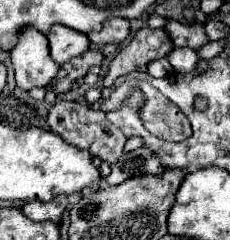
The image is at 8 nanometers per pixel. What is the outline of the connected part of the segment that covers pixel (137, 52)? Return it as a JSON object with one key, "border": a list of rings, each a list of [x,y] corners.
{"border":[[[143,27],[135,33],[129,45],[125,45],[111,61],[109,71],[103,79],[105,87],[111,87],[113,81],[121,75],[129,75],[133,71],[145,71],[147,65],[155,59],[165,57],[173,49],[173,41],[167,31]]]}

